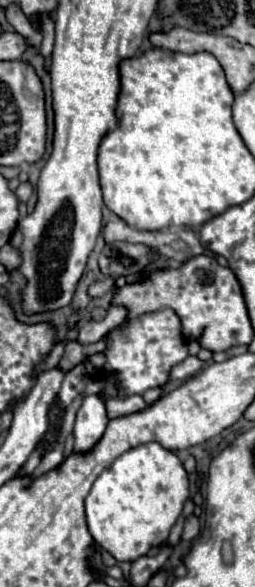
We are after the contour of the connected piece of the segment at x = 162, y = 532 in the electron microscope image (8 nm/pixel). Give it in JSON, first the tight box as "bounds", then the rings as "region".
{"bounds":[86,442,188,562],"region":[[[148,442],[136,446],[114,460],[110,468],[106,468],[92,484],[90,494],[86,496],[86,522],[88,532],[94,542],[112,554],[118,562],[134,562],[140,556],[146,556],[152,548],[162,546],[168,538],[170,528],[182,514],[182,506],[188,498],[188,474],[178,460],[178,456],[156,442]]]}

